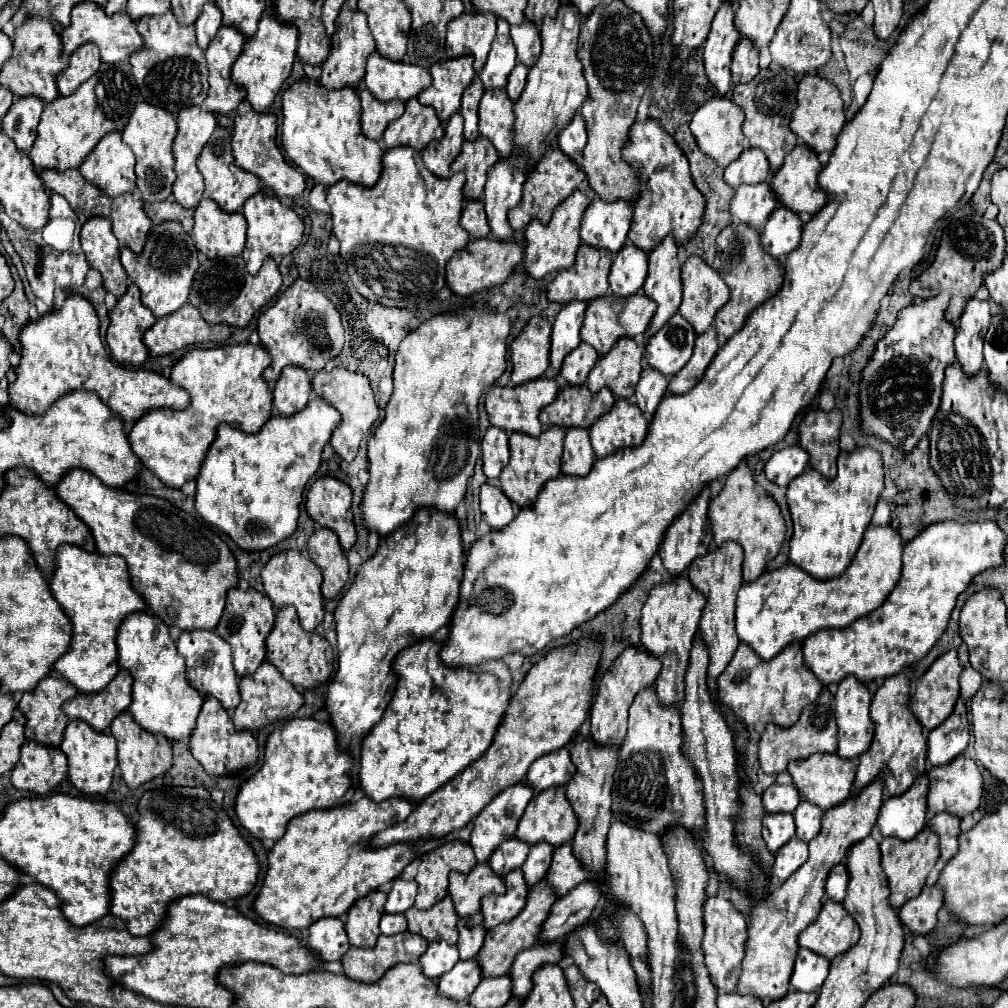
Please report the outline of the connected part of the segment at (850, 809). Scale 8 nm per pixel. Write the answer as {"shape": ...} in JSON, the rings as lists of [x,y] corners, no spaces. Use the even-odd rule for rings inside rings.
{"shape":[[[875,778],[871,784],[861,788],[861,792],[851,794],[845,802],[833,806],[831,810],[825,810],[821,818],[821,832],[809,842],[809,860],[779,888],[775,888],[771,898],[755,904],[747,924],[749,938],[745,942],[745,958],[737,982],[739,994],[751,994],[759,1000],[775,1002],[789,992],[789,978],[799,948],[797,938],[811,922],[815,922],[815,916],[819,916],[829,870],[837,862],[843,862],[845,852],[851,844],[871,834],[883,802],[883,790],[883,780]]]}

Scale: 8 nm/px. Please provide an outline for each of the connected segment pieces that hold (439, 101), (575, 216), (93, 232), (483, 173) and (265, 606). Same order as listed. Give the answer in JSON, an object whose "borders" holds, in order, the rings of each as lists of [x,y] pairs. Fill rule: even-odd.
{"borders":[[[[471,56],[449,58],[431,66],[431,86],[425,88],[417,98],[421,104],[433,106],[437,116],[447,122],[461,108],[463,90],[475,80]]],[[[575,192],[575,196],[571,196],[571,200],[565,200],[563,204],[559,204],[559,208],[555,208],[553,218],[547,226],[537,224],[535,220],[525,228],[525,250],[523,250],[523,264],[529,276],[541,280],[551,272],[559,272],[565,268],[571,268],[575,264],[575,254],[581,246],[581,238],[579,238],[579,224],[581,224],[581,216],[587,208],[591,200],[583,194],[583,192]]],[[[89,218],[81,228],[81,248],[91,268],[103,276],[103,288],[115,298],[127,292],[127,274],[119,262],[119,242],[111,232],[111,220]]],[[[479,136],[475,142],[465,142],[461,154],[451,164],[451,170],[463,172],[467,176],[463,196],[465,200],[477,200],[483,194],[483,186],[487,182],[487,170],[499,162],[499,154],[493,144]]],[[[231,588],[227,592],[227,604],[223,610],[223,616],[215,628],[215,632],[231,644],[233,648],[233,666],[239,676],[249,676],[253,674],[259,664],[265,660],[265,638],[273,628],[275,612],[273,604],[265,594],[259,594],[257,590],[241,590],[241,588]]]]}

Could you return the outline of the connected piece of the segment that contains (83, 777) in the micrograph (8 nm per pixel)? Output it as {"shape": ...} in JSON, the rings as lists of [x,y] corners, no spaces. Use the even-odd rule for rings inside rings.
{"shape":[[[73,720],[67,724],[63,742],[59,748],[69,758],[69,776],[75,788],[79,788],[83,794],[89,794],[89,796],[107,794],[113,780],[113,770],[117,766],[117,740],[111,734],[95,732],[83,720]]]}

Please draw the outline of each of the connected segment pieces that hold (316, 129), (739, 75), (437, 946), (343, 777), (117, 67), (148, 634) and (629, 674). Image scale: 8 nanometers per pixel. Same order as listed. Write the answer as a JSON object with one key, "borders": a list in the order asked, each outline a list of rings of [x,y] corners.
{"borders":[[[[303,76],[283,92],[283,116],[281,146],[315,182],[333,186],[339,180],[351,180],[355,184],[371,186],[379,180],[383,148],[379,142],[363,136],[357,90],[327,90],[319,80]]],[[[741,38],[733,52],[731,80],[733,84],[747,84],[759,74],[759,52],[751,48],[751,40]]],[[[435,940],[429,944],[427,952],[419,958],[419,966],[427,978],[437,980],[441,974],[449,972],[457,964],[457,960],[459,960],[459,954],[455,946]]],[[[293,718],[285,722],[279,730],[273,730],[267,736],[265,758],[259,772],[255,772],[249,780],[245,780],[235,798],[235,812],[245,830],[249,830],[255,838],[263,840],[279,840],[285,834],[285,826],[291,818],[305,814],[309,810],[331,808],[345,802],[345,794],[351,788],[349,770],[353,768],[353,760],[347,752],[339,750],[333,726],[329,722],[319,722],[315,718]]],[[[127,60],[115,64],[103,62],[99,72],[95,72],[95,76],[81,84],[81,88],[77,88],[71,96],[59,96],[55,102],[45,104],[37,128],[35,148],[31,148],[29,158],[35,168],[79,168],[107,132],[123,132],[137,100],[139,88],[131,74],[131,64]]],[[[147,610],[129,614],[119,626],[117,650],[119,650],[119,666],[127,668],[133,676],[133,700],[131,700],[129,712],[135,718],[135,722],[141,728],[145,728],[147,732],[157,732],[157,734],[163,734],[163,736],[173,738],[173,740],[187,740],[195,728],[195,720],[197,720],[205,700],[203,700],[201,692],[197,692],[189,684],[189,680],[185,676],[185,660],[179,656],[165,622]]],[[[627,646],[611,668],[599,680],[597,696],[591,706],[591,738],[599,744],[621,744],[627,732],[627,710],[639,690],[651,686],[661,672],[661,658],[647,652],[643,646]]]]}

